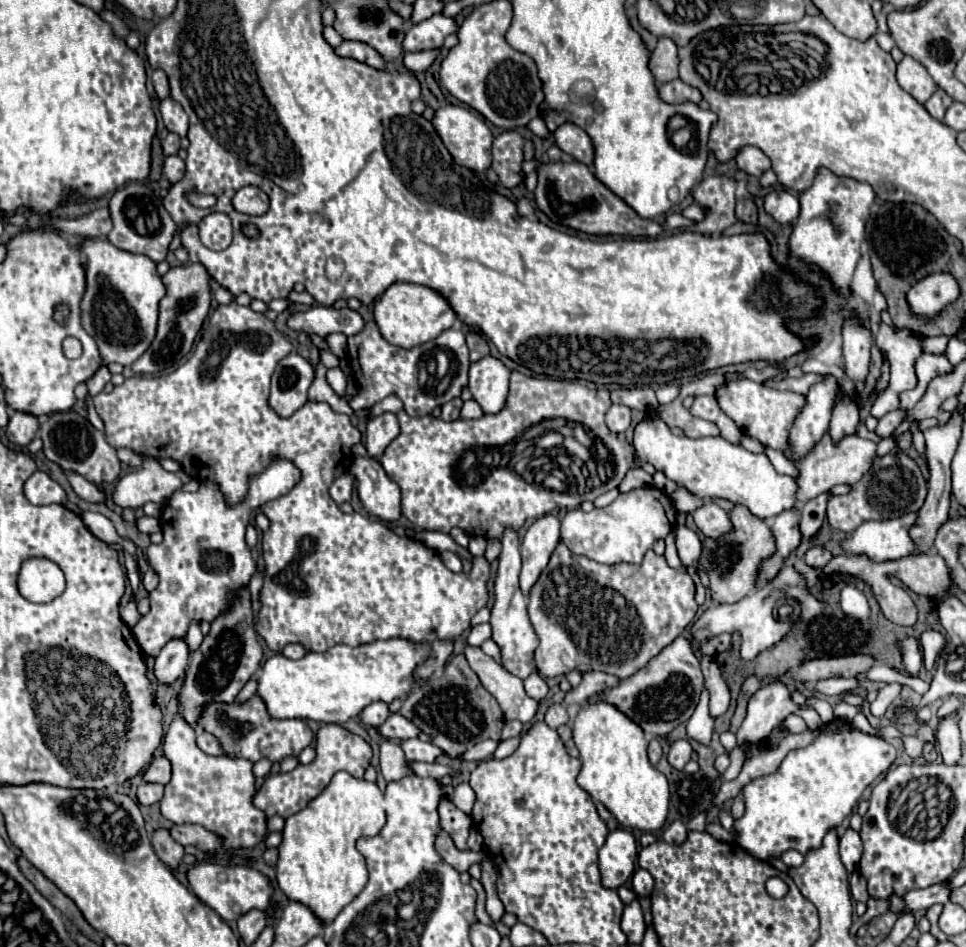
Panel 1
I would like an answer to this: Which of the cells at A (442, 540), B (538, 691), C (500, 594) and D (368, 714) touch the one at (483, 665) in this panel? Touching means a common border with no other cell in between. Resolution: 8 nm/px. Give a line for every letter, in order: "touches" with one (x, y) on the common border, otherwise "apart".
A: apart
B: touches (527, 692)
C: touches (511, 672)
D: apart

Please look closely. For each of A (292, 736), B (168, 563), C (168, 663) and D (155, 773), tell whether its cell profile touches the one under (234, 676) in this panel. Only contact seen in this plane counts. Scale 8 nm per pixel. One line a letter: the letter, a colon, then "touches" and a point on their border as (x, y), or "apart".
A: touches (210, 702)
B: touches (231, 605)
C: touches (188, 664)
D: apart

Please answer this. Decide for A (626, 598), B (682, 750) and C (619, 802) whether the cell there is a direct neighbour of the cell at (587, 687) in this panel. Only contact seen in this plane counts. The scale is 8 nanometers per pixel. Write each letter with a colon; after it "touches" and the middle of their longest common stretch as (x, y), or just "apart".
A: touches (603, 672)
B: apart
C: touches (585, 703)

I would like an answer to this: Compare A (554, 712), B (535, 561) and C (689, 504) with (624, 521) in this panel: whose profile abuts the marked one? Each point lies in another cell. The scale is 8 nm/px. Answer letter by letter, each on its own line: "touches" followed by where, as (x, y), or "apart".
A: apart
B: touches (558, 531)
C: touches (673, 503)

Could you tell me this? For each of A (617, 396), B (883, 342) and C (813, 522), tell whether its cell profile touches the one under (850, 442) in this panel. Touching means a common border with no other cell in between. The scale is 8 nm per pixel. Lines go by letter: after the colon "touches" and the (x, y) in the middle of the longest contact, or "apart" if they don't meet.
A: apart
B: apart
C: touches (813, 498)

